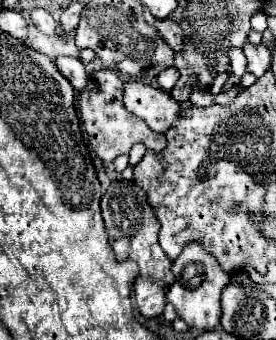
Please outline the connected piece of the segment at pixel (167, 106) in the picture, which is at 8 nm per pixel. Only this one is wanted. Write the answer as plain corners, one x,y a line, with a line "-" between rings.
137,81
123,83
123,105
129,113
143,119
147,123
147,127
157,131
157,133
165,133
169,129
169,125
173,125
171,121
179,117
179,103
167,91
161,91
157,87
143,85
143,83
137,83

